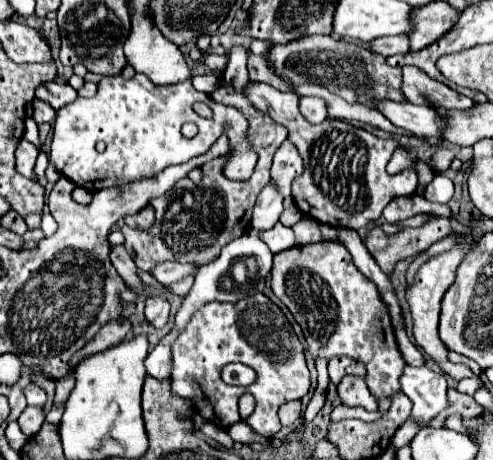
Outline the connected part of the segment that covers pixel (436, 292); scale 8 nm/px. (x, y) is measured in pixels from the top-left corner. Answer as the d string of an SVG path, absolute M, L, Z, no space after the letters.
M463 244L463 246L457 246L453 248L451 252L447 254L441 254L441 256L435 256L431 258L427 264L423 264L417 272L417 278L415 278L415 284L411 286L411 290L407 290L407 302L411 306L411 314L413 314L413 334L415 334L415 344L419 348L423 348L423 352L427 356L431 356L433 360L437 360L441 364L441 370L455 378L455 380L461 380L461 378L471 378L473 372L465 366L465 364L451 364L447 360L447 350L445 350L445 344L441 342L439 338L439 304L441 304L441 298L445 294L445 290L453 284L455 280L455 268L461 260L461 256L465 256L465 252L471 248L471 244Z

